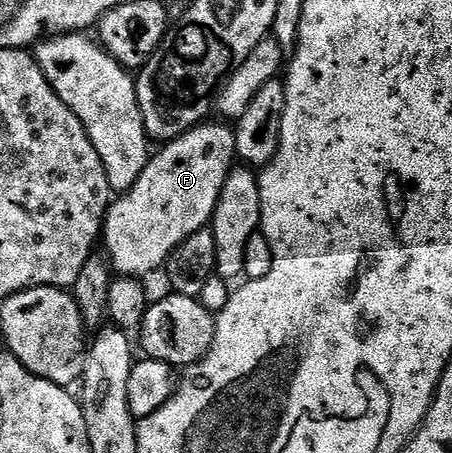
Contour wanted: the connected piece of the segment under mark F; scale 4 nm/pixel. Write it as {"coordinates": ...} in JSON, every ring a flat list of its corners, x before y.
{"coordinates":[[205,121,192,127,184,135,165,142,161,146,164,148,149,158,146,169,142,169,142,177,138,177,135,185,109,206,108,213,104,216,102,247,104,243,108,250,107,262,117,276,145,277,144,275,154,274,159,267,161,270,167,264,174,249,178,249,178,245,182,245,186,237,205,230,211,224,222,185,237,162,235,130,227,122,212,122]]}

